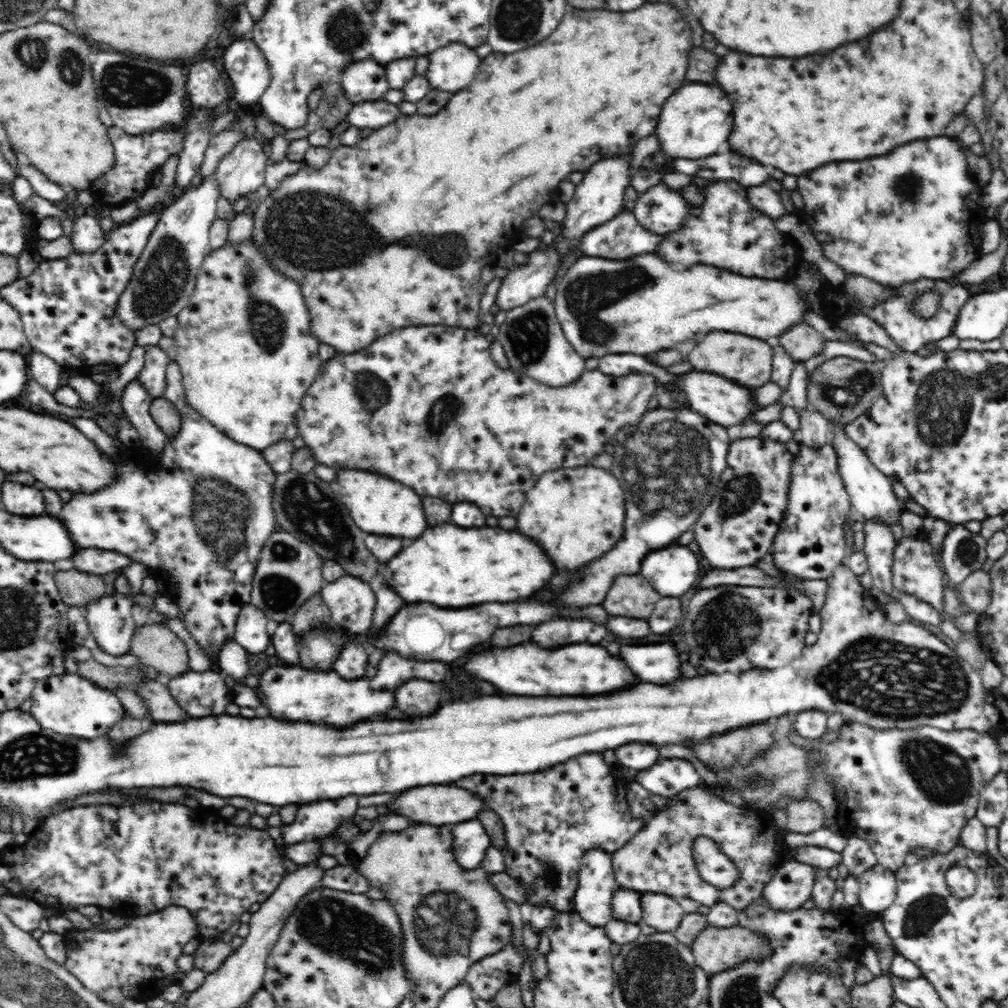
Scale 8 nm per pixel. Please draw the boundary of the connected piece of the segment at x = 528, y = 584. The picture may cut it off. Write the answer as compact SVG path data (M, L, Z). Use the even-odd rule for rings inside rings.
M452 524L428 528L418 540L394 556L384 571L385 583L408 602L432 602L440 608L466 608L486 602L514 602L540 590L556 572L518 532L502 528L460 528Z

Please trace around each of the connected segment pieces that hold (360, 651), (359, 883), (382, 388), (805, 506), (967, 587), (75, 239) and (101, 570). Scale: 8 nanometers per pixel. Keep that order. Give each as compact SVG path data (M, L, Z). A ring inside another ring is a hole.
M348 643L333 662L334 671L344 680L364 679L368 666L368 654L362 643Z
M352 863L327 869L321 878L321 887L352 894L367 894L374 888Z
M422 325L394 330L358 352L348 354L336 351L330 359L321 362L320 372L308 387L308 392L301 402L300 411L296 414L294 422L298 429L298 436L302 437L304 446L310 449L316 465L328 466L339 471L362 469L364 472L378 473L410 486L422 496L426 494L434 498L444 498L448 502L472 502L477 504L487 516L517 516L527 492L534 488L540 476L562 468L590 465L590 462L603 452L604 444L614 441L620 429L640 423L641 417L649 410L650 396L654 396L654 390L656 390L656 378L652 374L630 372L628 376L616 376L606 375L598 369L584 371L578 380L565 387L550 387L548 384L538 383L516 369L500 369L491 357L490 345L491 342L488 341L487 336L482 335L477 329Z
M824 444L820 448L802 446L798 458L793 460L792 476L787 494L787 508L783 512L780 530L772 548L772 562L780 571L800 579L824 580L834 574L848 557L842 522L850 508L850 496L844 489L837 466L834 447Z
M983 569L977 570L959 584L958 590L971 612L980 615L988 608L992 596L989 573Z
M83 215L73 219L74 225L70 240L75 252L96 252L106 239L106 233L100 229L99 217Z
M81 549L71 558L74 568L90 574L105 575L128 568L131 560L116 551Z

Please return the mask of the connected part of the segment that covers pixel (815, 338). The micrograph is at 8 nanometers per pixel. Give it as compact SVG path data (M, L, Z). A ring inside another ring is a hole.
M806 323L794 325L790 330L782 333L777 340L785 351L800 363L817 357L823 351L826 342L820 332Z

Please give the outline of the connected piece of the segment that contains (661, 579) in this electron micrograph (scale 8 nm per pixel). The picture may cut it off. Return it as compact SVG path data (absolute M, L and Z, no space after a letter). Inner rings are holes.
M684 545L654 549L644 556L640 574L661 597L686 597L698 578L698 558Z

